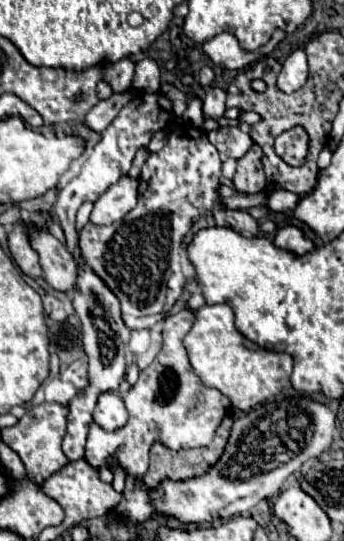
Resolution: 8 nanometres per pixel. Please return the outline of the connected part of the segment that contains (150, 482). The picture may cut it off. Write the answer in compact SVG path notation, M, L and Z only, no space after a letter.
M227 415L211 441L209 447L203 449L185 449L185 451L171 451L169 447L161 443L153 443L151 447L151 465L149 471L141 477L143 489L151 491L155 489L161 479L173 479L173 481L185 481L193 477L201 477L207 473L211 465L219 461L219 457L225 451L229 433L231 433L233 417Z

